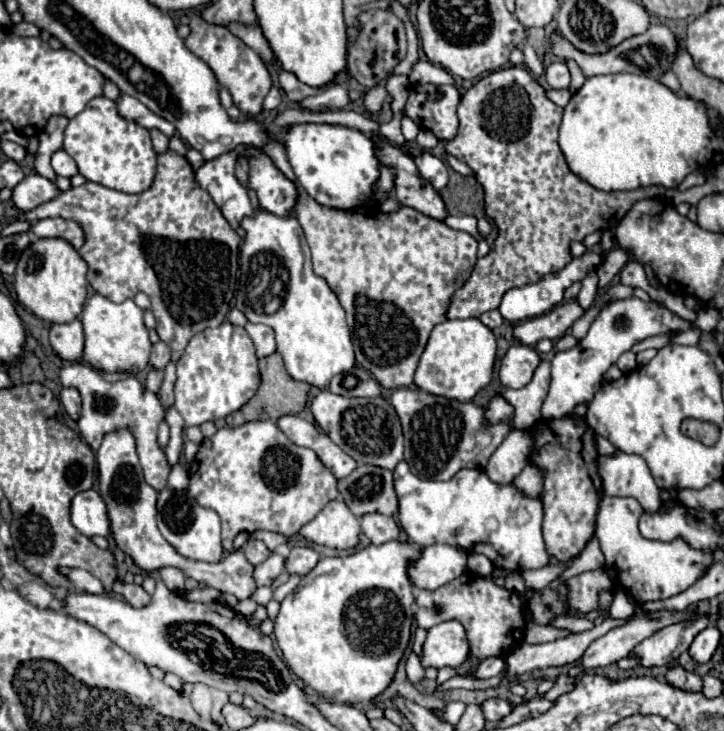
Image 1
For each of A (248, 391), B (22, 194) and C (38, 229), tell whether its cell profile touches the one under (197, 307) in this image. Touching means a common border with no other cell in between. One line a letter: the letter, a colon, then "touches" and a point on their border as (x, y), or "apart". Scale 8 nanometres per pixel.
A: touches (194, 335)
B: touches (43, 203)
C: touches (67, 219)

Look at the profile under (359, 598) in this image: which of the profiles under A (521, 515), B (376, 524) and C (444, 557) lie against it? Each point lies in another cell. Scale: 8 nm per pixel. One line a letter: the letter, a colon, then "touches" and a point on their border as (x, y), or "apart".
A: touches (413, 543)
B: touches (382, 543)
C: touches (407, 570)

